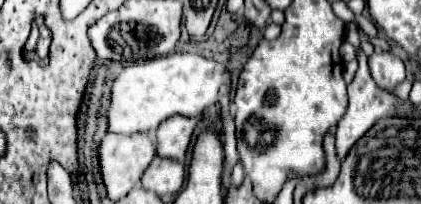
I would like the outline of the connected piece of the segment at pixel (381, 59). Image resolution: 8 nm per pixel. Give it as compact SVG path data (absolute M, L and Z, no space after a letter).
M387 52L371 54L369 68L373 80L385 90L393 90L399 82L405 80L405 64L395 54L387 54Z

